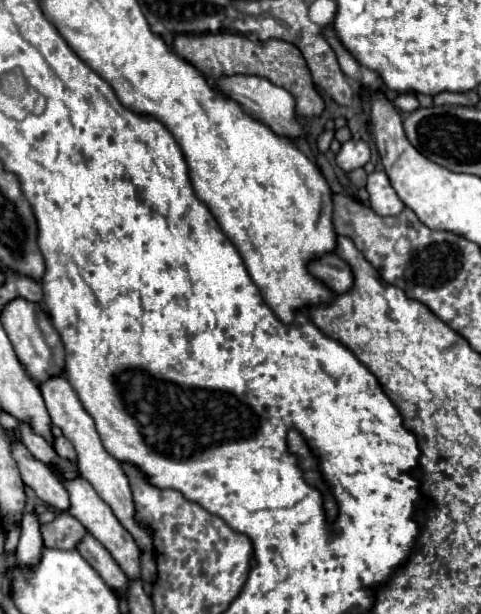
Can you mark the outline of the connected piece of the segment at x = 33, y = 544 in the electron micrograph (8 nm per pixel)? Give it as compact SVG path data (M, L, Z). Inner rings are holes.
M24 513L22 517L22 537L16 547L16 561L18 565L34 565L40 559L42 553L42 535L40 535L40 523L36 519L36 513Z

